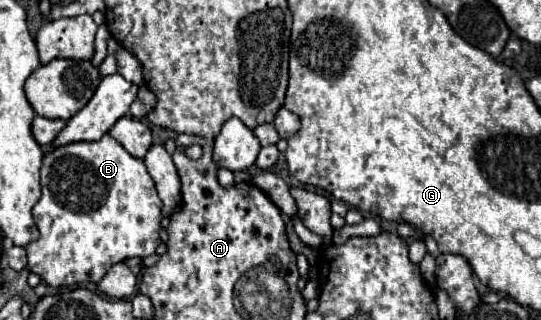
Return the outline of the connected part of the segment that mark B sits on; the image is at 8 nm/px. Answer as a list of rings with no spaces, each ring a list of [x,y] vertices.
[[[104,134],[96,142],[70,142],[56,146],[44,156],[42,164],[42,198],[32,208],[34,222],[40,230],[38,242],[26,246],[28,270],[38,274],[52,288],[72,288],[98,282],[104,270],[128,258],[146,258],[160,244],[162,202],[142,160],[130,156],[120,142]]]

